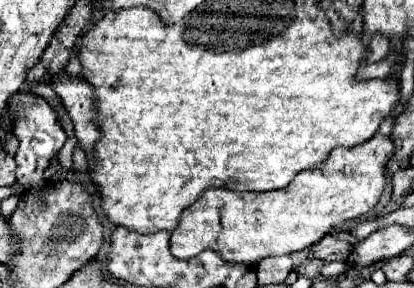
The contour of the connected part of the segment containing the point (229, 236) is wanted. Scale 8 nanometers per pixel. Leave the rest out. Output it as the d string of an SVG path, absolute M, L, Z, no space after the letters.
M377 132L371 140L367 140L365 144L359 144L355 148L335 148L329 158L319 164L319 168L307 168L307 170L301 170L285 188L281 190L271 190L271 192L235 192L235 190L217 190L217 188L211 188L207 190L193 206L189 206L187 210L183 210L183 216L179 220L179 226L171 232L171 252L175 254L175 258L195 258L199 256L201 252L205 250L213 250L217 252L219 256L223 256L223 260L229 260L229 262L241 262L241 264L253 264L253 262L259 262L267 256L281 256L281 254L291 254L291 252L299 252L307 246L313 246L317 244L325 234L329 234L333 228L341 226L345 220L351 220L351 218L359 218L363 214L367 214L377 202L379 202L379 196L383 192L383 186L385 186L385 164L383 160L387 160L387 156L391 154L391 136L389 134L381 134Z

